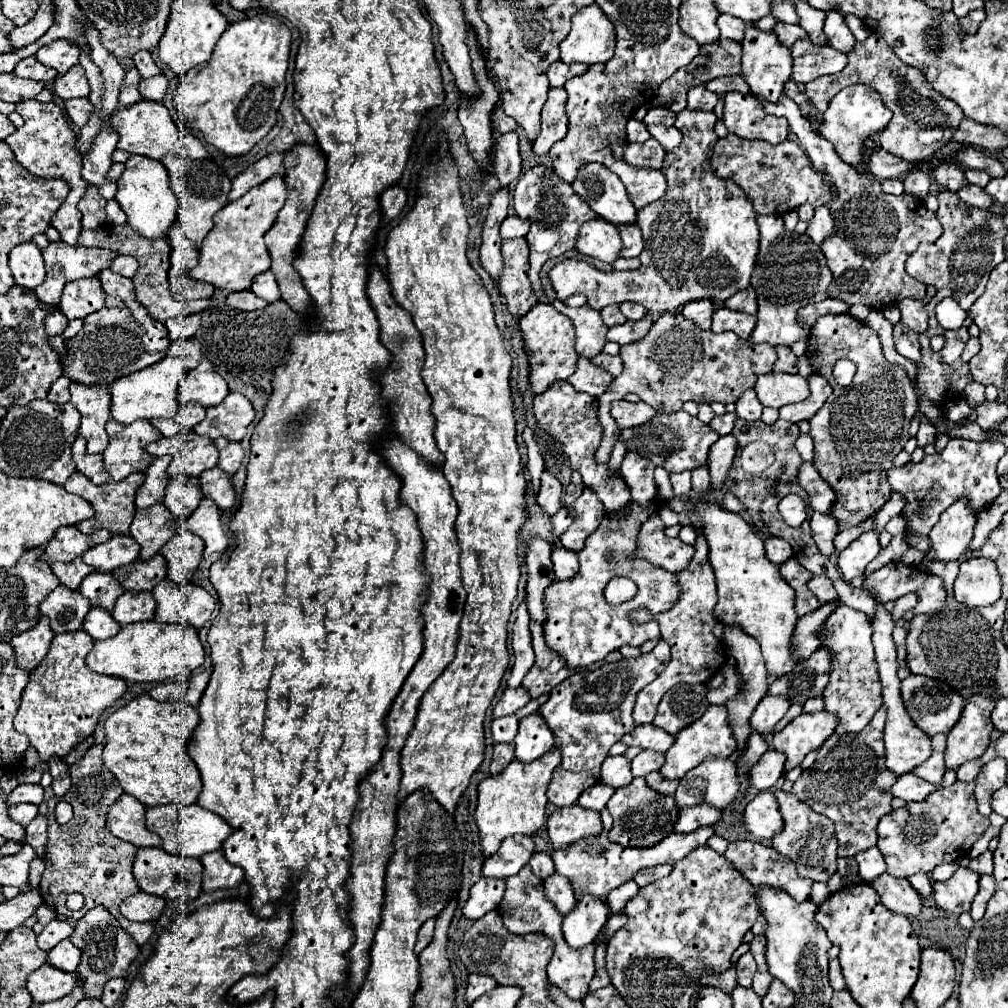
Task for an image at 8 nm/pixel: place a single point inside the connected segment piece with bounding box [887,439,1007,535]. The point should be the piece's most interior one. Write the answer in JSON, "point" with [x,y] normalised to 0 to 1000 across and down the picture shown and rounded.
{"point":[959,464]}

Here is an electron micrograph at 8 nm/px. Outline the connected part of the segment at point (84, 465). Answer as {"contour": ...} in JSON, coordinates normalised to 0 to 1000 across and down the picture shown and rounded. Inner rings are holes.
{"contour":[[[76,432],[76,436],[72,438],[72,457],[76,459],[76,467],[86,471],[90,479],[102,481],[110,477],[110,473],[104,469],[102,463],[102,451],[88,451],[84,447],[84,436],[80,432]]]}

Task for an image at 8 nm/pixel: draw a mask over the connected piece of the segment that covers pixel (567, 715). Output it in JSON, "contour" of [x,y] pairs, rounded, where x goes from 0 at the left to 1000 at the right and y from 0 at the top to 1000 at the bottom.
{"contour":[[[654,636],[654,640],[634,652],[618,652],[610,658],[600,658],[590,666],[576,666],[566,670],[563,676],[547,686],[547,691],[537,699],[537,707],[549,727],[551,741],[557,745],[559,755],[551,763],[543,791],[545,797],[553,801],[570,799],[574,789],[594,777],[596,757],[604,751],[604,743],[620,727],[630,723],[626,711],[630,691],[634,684],[644,680],[664,658],[664,640]]]}

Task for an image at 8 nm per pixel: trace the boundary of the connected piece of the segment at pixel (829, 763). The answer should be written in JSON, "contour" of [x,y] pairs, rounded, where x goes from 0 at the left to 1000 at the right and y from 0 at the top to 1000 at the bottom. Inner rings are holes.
{"contour":[[[874,701],[864,717],[852,727],[838,727],[822,731],[811,745],[811,753],[789,777],[785,787],[801,797],[809,807],[820,809],[828,818],[828,830],[832,836],[832,850],[846,850],[856,842],[870,836],[870,816],[876,809],[884,807],[886,787],[882,785],[890,775],[890,769],[878,761],[876,739],[878,703]],[[868,747],[868,749],[862,749]]]}

